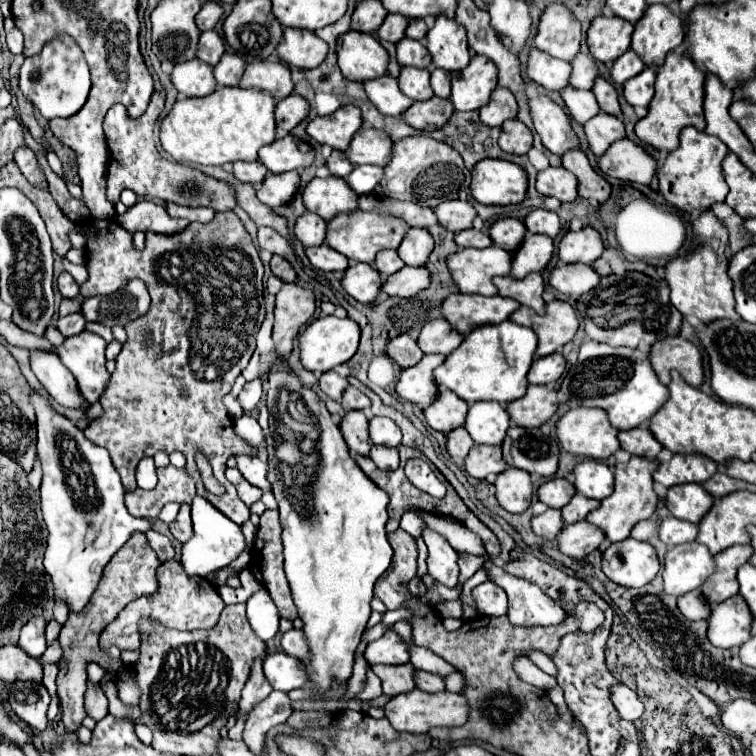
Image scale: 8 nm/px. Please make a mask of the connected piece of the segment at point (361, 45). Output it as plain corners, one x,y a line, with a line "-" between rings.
348,31
340,35
336,43
336,55
342,75
350,81
364,83
386,75
388,53
380,41
368,33

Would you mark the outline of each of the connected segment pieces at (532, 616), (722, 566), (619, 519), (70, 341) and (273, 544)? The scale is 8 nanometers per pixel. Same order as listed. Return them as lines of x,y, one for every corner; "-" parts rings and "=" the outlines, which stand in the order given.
490,561
482,567
490,581
502,587
508,595
508,619
514,625
558,625
564,619
564,609
556,605
540,587
534,583
508,575
504,569
492,565
=
732,545
720,551
718,555
714,555
716,575
712,575
712,579
708,579
708,583
704,583
702,587
704,599
710,605
718,605
720,601
738,593
736,571
740,565
744,565
750,559
750,555
752,555
750,545
=
632,457
628,463
618,463
614,467
614,493
610,497
606,497
604,501
600,501
600,507
592,513
588,513
588,523
592,523
594,527
602,529
606,539
616,543
622,541
626,537
630,537
632,527
642,521
642,519
650,519
656,503
658,503
658,495
654,493
652,487
652,471
656,469
656,463
644,457
=
88,331
68,337
56,349
62,363
72,371
86,405
92,405
94,401
100,399
110,379
110,373
106,371
104,365
106,363
104,349
106,341
=
264,511
262,517
260,517
260,527
258,527
258,533
256,533
256,541
254,541
254,547
252,547
252,559
250,559
248,569
258,579
258,583
268,589
274,605
280,607
278,609
280,617
296,619
298,611
296,611
296,605
292,601
292,593
290,593
284,569
282,569
282,561
284,561
282,551
284,551
284,545
282,545
282,525
280,525
280,519
278,519
278,511

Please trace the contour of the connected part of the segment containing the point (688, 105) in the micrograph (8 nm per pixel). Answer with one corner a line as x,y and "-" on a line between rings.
668,53
664,65
658,69
656,95
650,103
648,115
636,123
636,135
642,143
652,145
658,151
674,151
678,147
678,135
684,127
692,125
704,131
704,81
706,73
694,65
686,55

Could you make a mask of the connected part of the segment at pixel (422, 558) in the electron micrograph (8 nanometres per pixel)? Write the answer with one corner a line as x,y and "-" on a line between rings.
422,537
416,539
416,545
418,545
418,577
422,577
426,573
426,555
428,555
428,551
426,551
426,545
424,545

